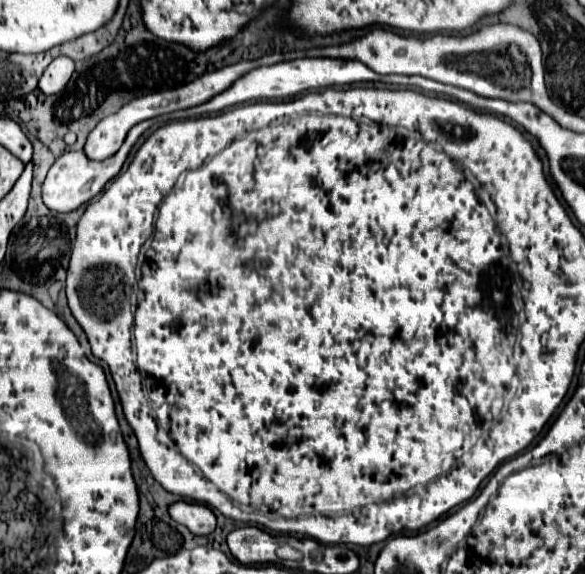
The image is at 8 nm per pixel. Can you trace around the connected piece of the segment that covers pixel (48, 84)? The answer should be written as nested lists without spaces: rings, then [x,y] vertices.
[[[57,57],[49,63],[49,67],[45,69],[43,77],[39,79],[39,89],[45,93],[45,95],[53,95],[53,93],[59,93],[67,81],[71,79],[75,71],[75,63],[71,59],[65,59],[65,57]]]

